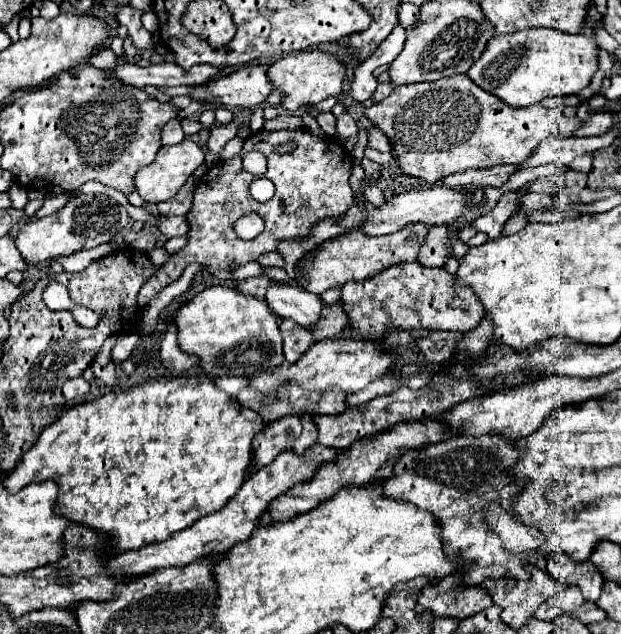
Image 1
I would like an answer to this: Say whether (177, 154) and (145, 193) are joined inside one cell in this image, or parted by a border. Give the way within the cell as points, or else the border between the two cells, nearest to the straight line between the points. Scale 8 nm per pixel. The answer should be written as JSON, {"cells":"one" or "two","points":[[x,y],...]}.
{"cells":"one","points":[[162,173]]}

